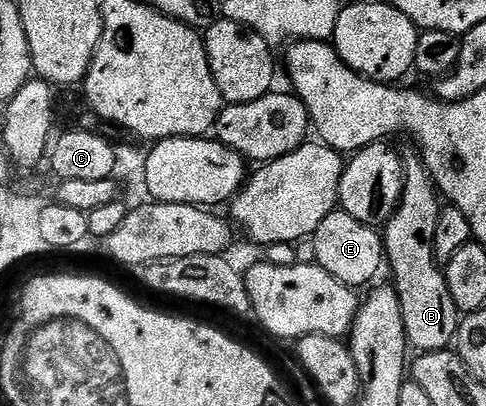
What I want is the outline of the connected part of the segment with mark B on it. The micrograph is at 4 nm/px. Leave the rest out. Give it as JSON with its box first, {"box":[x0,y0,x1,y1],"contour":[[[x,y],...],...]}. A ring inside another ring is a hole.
{"box":[382,157,462,353],"contour":[[[416,157],[405,158],[404,192],[400,207],[392,214],[382,234],[387,266],[392,266],[396,274],[394,286],[400,295],[406,337],[409,344],[420,353],[451,348],[462,318],[454,305],[454,297],[450,297],[448,282],[441,264],[436,262],[432,248],[441,206],[441,196],[423,163]]]}

